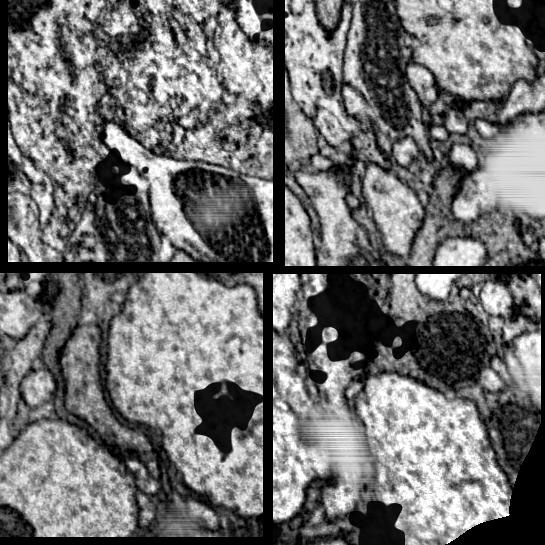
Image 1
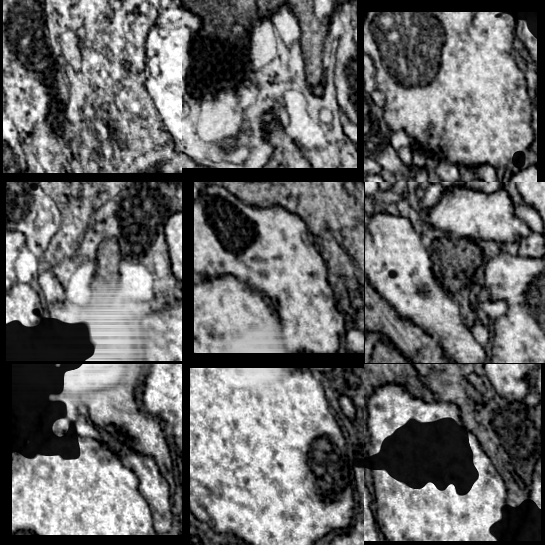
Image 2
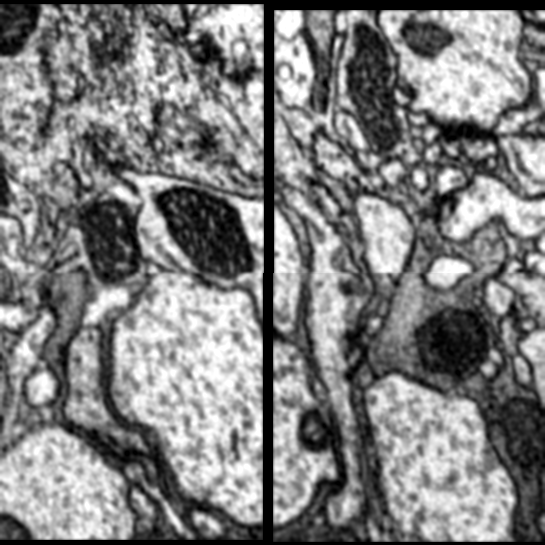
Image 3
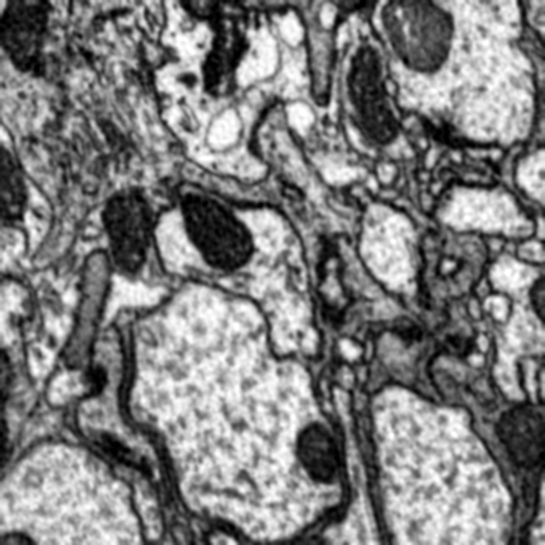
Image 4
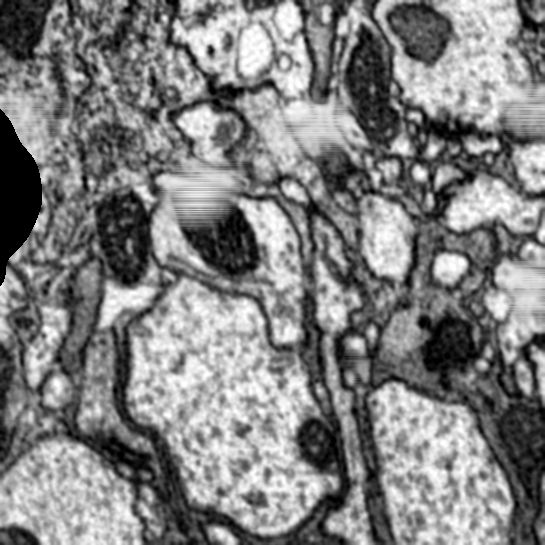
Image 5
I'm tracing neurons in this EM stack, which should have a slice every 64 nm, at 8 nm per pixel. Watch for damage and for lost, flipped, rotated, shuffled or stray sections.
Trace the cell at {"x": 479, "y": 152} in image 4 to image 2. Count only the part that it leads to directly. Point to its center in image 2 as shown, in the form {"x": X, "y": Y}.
{"x": 488, "y": 173}

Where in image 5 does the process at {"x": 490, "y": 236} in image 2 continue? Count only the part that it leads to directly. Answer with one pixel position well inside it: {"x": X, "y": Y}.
{"x": 486, "y": 201}

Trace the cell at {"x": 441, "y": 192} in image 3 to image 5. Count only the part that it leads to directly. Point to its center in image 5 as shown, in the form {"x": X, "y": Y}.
{"x": 447, "y": 174}

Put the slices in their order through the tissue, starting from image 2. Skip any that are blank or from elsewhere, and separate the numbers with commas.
2, 4, 5, 3, 1

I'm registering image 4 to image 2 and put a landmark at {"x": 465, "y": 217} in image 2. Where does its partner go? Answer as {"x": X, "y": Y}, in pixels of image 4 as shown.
{"x": 464, "y": 218}

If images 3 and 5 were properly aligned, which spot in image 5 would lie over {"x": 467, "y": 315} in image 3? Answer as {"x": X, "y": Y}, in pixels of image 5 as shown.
{"x": 468, "y": 318}

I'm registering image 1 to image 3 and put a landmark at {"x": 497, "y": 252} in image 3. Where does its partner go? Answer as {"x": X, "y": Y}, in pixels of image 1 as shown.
{"x": 508, "y": 236}

